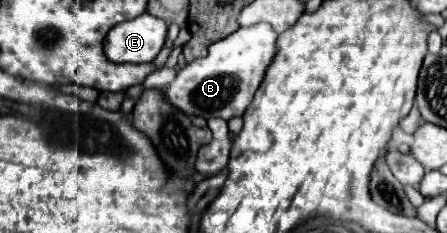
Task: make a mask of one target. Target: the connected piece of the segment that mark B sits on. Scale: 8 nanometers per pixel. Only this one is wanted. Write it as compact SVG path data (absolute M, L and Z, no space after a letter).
M268 23L240 27L226 39L212 43L210 55L180 69L178 77L168 87L164 87L166 97L186 115L202 115L206 119L222 117L226 121L232 117L242 117L278 51L276 37L278 33L272 31Z

